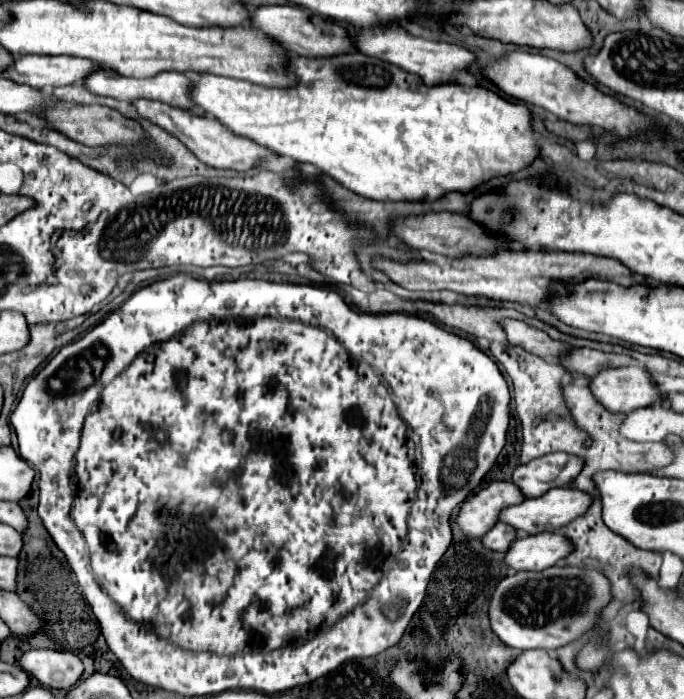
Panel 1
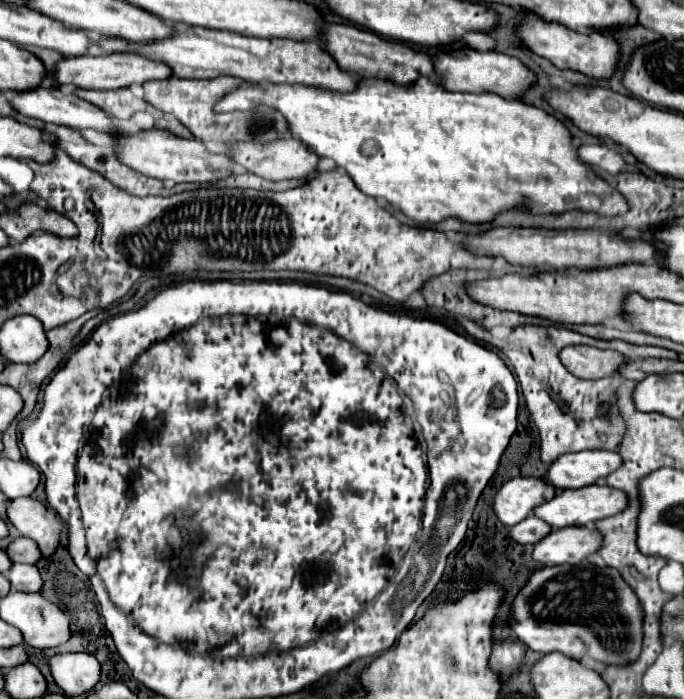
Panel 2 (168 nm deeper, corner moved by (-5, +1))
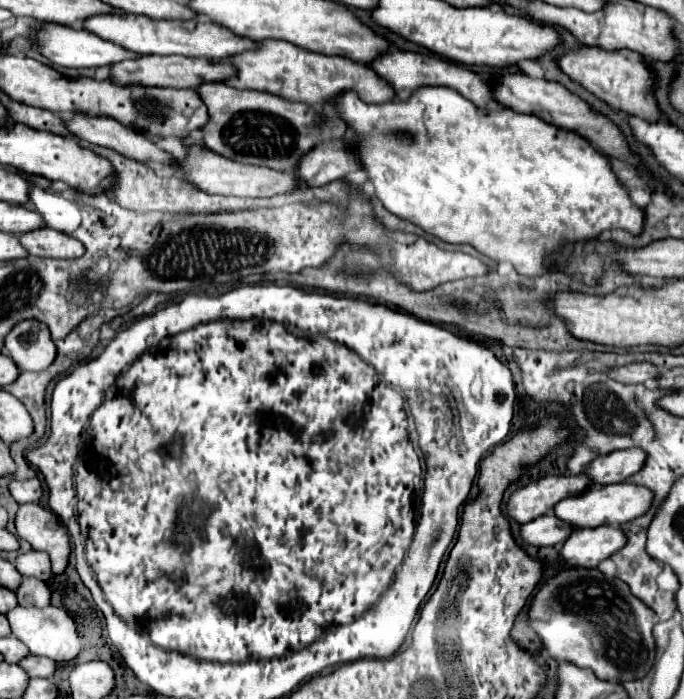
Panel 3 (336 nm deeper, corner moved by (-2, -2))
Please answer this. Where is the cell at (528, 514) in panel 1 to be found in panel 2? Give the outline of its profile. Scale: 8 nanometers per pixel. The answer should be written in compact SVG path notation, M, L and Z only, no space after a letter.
M589 485L589 487L581 487L581 489L559 491L551 501L535 507L533 515L547 521L553 529L567 527L567 525L593 525L599 519L621 513L627 507L627 503L629 503L629 499L627 499L625 491L619 491L619 489L613 489L607 485Z

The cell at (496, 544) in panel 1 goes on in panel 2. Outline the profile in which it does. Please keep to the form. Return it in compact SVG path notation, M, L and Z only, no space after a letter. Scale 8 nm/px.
M529 515L527 519L511 527L511 539L515 539L521 545L535 545L549 533L551 533L551 527L533 515Z

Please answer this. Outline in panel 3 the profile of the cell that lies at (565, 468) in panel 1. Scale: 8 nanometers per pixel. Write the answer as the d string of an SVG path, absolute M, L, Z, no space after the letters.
M630 448L630 450L618 450L610 452L606 456L594 458L586 468L584 474L590 478L590 484L594 486L606 486L624 482L632 476L632 472L638 472L646 460L644 450Z

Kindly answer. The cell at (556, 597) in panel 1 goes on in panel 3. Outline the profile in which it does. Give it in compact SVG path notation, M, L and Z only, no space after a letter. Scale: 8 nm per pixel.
M568 568L548 578L530 600L528 608L528 624L548 654L558 662L572 662L578 668L592 670L600 680L618 680L620 674L620 682L626 682L644 678L650 672L656 658L652 638L654 622L656 614L638 600L620 578L606 578L600 570L590 568Z

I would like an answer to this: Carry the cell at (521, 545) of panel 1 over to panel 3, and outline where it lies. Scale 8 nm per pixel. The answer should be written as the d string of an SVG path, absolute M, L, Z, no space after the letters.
M616 526L578 528L560 546L558 554L570 566L596 568L600 560L610 558L610 554L620 550L624 544L626 544L626 536Z

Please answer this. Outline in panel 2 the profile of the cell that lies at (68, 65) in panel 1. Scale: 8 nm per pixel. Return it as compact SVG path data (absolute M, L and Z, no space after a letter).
M107 53L107 55L85 55L85 57L69 57L69 59L61 59L57 65L57 71L53 75L53 79L59 85L75 85L81 89L119 89L119 87L129 87L133 83L143 85L145 81L153 81L153 79L167 79L171 73L169 65L161 63L161 61L153 61L149 57L143 57L139 53Z

